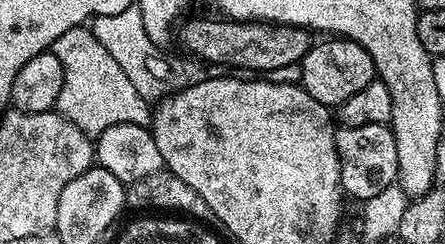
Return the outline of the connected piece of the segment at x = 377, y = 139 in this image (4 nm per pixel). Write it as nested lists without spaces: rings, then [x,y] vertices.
[[[371,123],[367,127],[341,125],[335,132],[335,147],[341,168],[341,187],[346,198],[354,197],[357,203],[372,199],[379,191],[398,184],[399,155],[395,135],[389,125]]]

